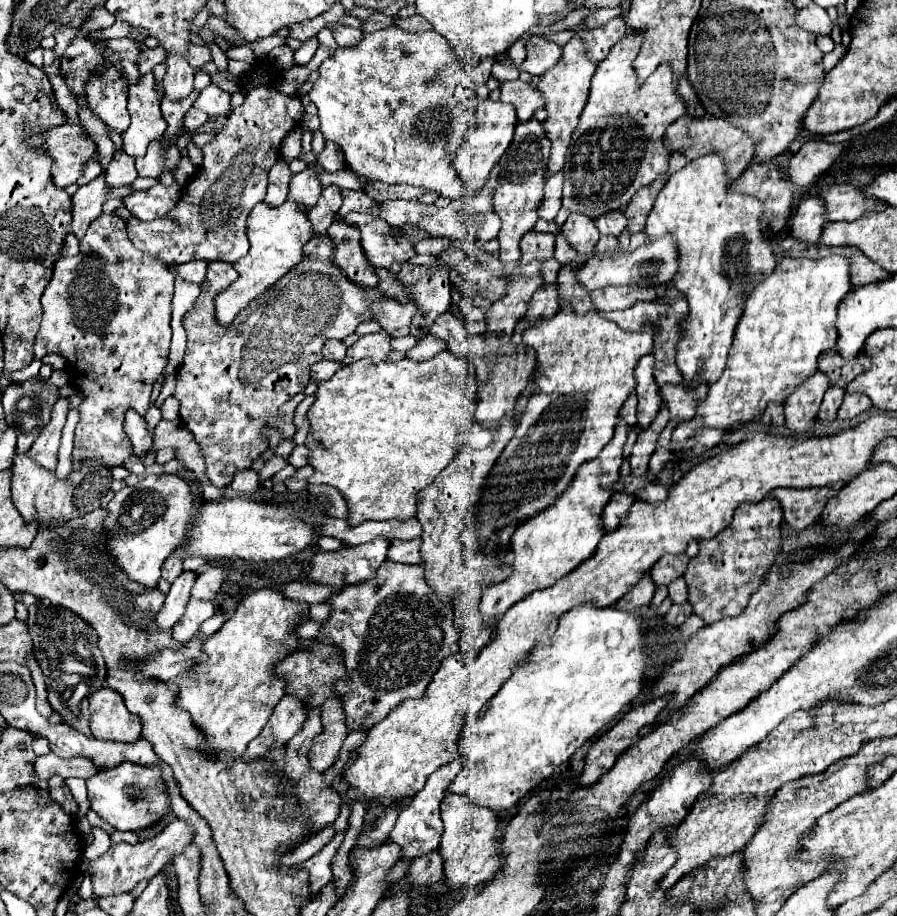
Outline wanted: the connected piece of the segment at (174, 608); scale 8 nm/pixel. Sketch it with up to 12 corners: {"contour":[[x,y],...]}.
{"contour":[[182,573],[166,593],[156,615],[160,631],[184,615],[194,573]]}

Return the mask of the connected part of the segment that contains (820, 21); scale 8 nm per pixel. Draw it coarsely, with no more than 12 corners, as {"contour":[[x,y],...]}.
{"contour":[[815,3],[799,9],[796,23],[815,35],[831,34],[834,24]]}

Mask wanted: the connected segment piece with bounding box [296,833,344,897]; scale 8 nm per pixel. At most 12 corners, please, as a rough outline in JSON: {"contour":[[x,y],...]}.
{"contour":[[344,833],[332,837],[296,869],[310,873],[312,897],[332,881],[332,857]]}

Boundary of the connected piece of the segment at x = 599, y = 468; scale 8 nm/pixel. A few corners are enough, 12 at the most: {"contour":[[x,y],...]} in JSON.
{"contour":[[628,427],[552,507],[518,525],[512,573],[482,595],[484,625],[592,557]]}

